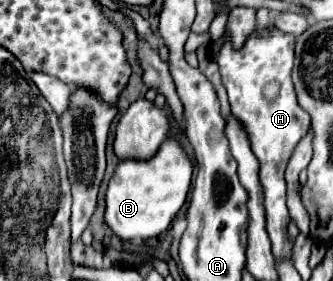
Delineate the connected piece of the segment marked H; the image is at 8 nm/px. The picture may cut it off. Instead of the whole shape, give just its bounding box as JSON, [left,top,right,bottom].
[216,29,310,261]

